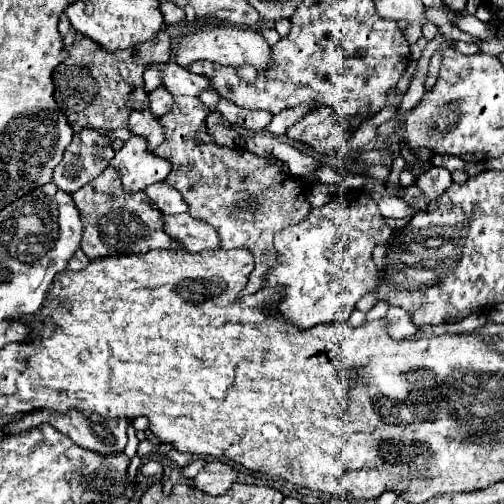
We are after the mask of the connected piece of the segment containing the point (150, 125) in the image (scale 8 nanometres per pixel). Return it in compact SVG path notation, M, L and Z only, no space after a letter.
M148 110L132 112L128 118L128 130L132 136L146 138L146 148L154 150L160 142L164 142L164 130L160 130L158 118L152 116Z

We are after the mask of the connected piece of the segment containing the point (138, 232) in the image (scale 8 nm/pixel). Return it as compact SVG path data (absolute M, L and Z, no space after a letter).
M110 166L104 170L104 174L100 174L100 178L76 190L72 198L84 224L80 248L90 260L102 256L142 254L142 252L162 250L162 248L170 248L170 250L180 248L178 242L170 240L168 234L164 234L162 214L156 210L156 206L152 206L148 198L144 198L144 192L124 194L120 186L120 178L116 170L110 170Z

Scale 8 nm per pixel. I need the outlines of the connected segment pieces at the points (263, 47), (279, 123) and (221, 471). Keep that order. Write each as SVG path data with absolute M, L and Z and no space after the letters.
M214 24L196 26L188 34L184 34L178 42L178 48L172 54L172 60L182 68L188 68L192 62L198 62L198 60L210 60L222 66L236 66L236 68L242 64L252 64L256 66L258 72L264 72L272 64L270 46L266 44L264 38L260 38L260 34L248 28L214 26Z
M296 106L296 108L288 108L288 110L282 110L280 114L276 114L270 124L264 128L264 132L270 132L274 136L280 136L284 134L292 124L296 124L302 116L306 116L312 108L310 106Z
M212 460L192 478L192 484L206 494L220 496L228 492L228 488L236 482L236 476L238 472L230 464Z

